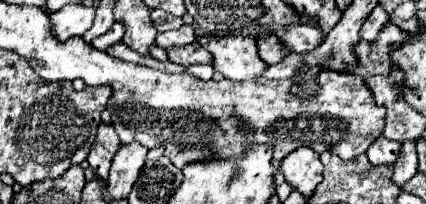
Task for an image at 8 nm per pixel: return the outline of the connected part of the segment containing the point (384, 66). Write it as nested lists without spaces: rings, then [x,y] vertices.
[[[392,21],[386,23],[386,27],[382,27],[382,31],[378,33],[378,37],[370,43],[366,41],[358,41],[358,45],[354,47],[354,55],[358,57],[358,63],[350,69],[346,69],[346,73],[354,73],[360,77],[372,77],[372,75],[388,75],[392,71],[392,61],[390,61],[390,53],[408,43],[410,37]]]

